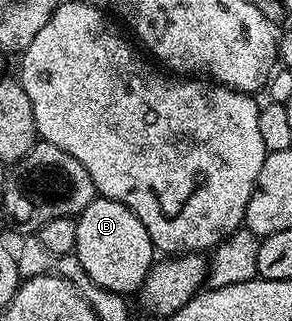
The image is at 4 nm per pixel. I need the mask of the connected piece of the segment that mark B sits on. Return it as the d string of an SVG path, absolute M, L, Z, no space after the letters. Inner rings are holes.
M100 195L76 218L77 247L75 256L85 276L112 293L136 294L145 284L155 260L155 250L147 227L123 203Z

